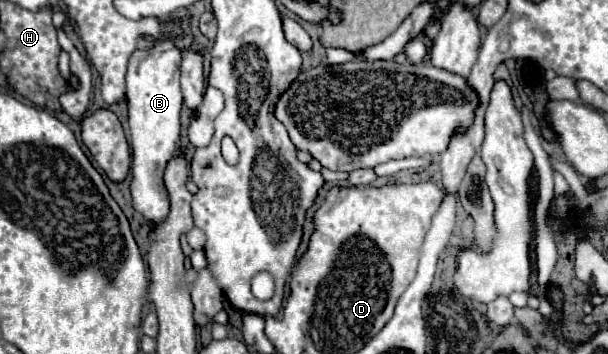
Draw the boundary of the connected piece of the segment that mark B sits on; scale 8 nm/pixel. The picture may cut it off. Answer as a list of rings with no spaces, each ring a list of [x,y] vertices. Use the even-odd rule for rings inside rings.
[[[158,43],[152,51],[134,51],[126,75],[126,99],[132,145],[132,205],[152,225],[160,225],[170,211],[170,195],[164,185],[164,169],[174,157],[180,139],[180,49],[174,43]]]

